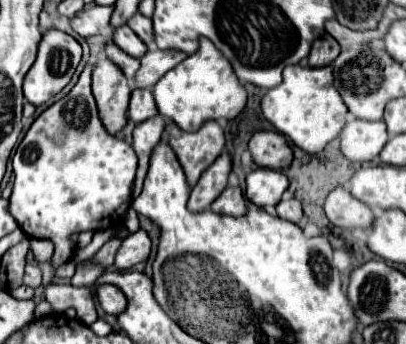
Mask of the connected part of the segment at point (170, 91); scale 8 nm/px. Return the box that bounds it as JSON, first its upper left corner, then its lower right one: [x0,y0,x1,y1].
[155,39,247,131]

